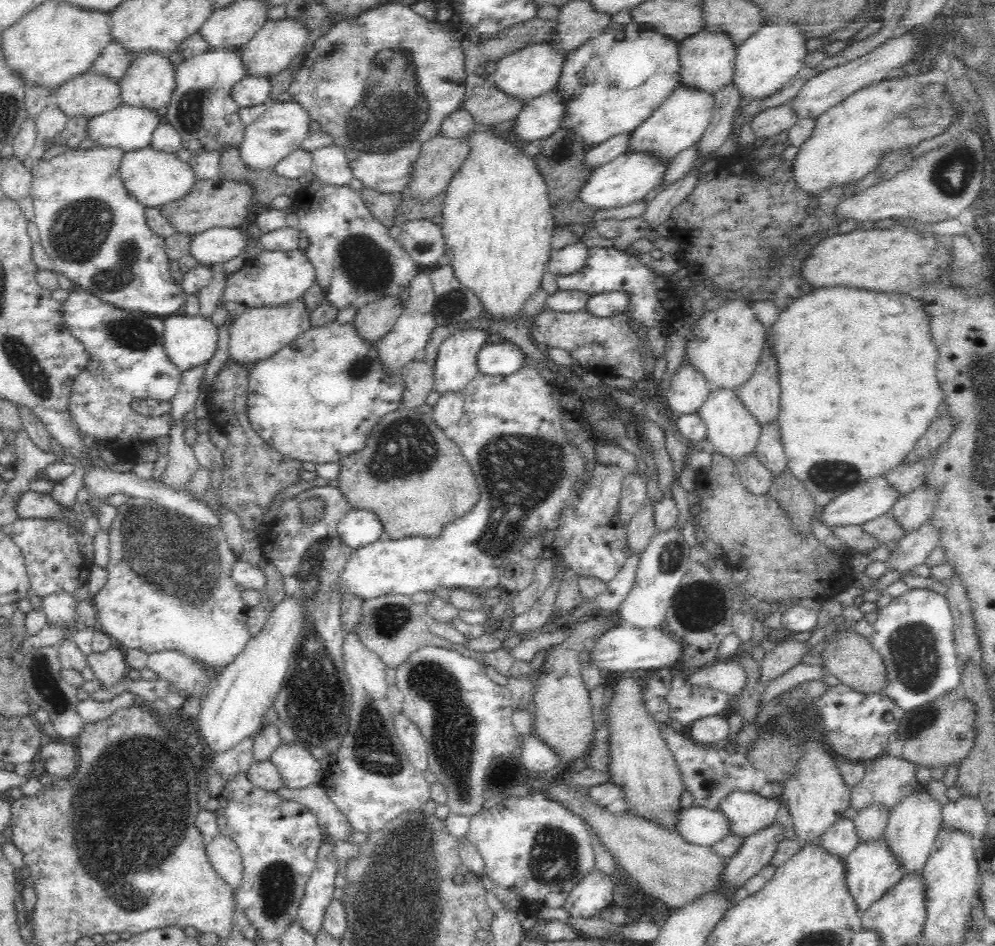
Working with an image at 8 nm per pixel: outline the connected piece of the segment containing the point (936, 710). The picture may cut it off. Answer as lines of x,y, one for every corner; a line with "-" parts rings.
954,691
934,702
905,712
897,732
897,738
903,742
900,758
931,770
940,767
947,768
952,763
960,762
968,756
974,744
975,716
974,705
968,698
958,699

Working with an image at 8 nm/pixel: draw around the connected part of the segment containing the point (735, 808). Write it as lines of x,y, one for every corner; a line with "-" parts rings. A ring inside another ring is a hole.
734,791
719,804
719,811
730,823
730,835
746,838
777,822
781,799
766,798
758,793

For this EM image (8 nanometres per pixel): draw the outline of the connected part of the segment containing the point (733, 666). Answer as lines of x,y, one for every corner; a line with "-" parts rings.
723,660
687,672
685,684
691,687
710,687
729,695
738,694
746,684
746,672
738,662

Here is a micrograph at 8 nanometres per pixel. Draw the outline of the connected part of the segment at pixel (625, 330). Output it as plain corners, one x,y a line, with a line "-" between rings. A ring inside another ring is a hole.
548,308
533,322
532,341
542,349
561,348
570,352
570,356
584,371
600,377
618,375
641,383
645,372
642,371
640,340
635,334
633,324
627,312
609,317
596,317
586,310
578,312
556,312

